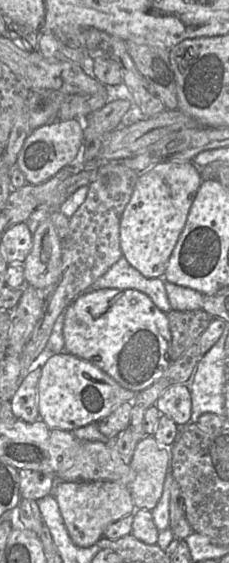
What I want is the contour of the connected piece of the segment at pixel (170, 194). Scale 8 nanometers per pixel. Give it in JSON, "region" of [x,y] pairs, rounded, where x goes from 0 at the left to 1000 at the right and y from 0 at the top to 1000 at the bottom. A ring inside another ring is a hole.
{"region":[[[729,286],[603,306],[590,334],[524,393],[524,439],[555,464],[642,494],[712,492],[729,465],[803,405],[843,355],[886,321],[873,298],[834,286]]]}

